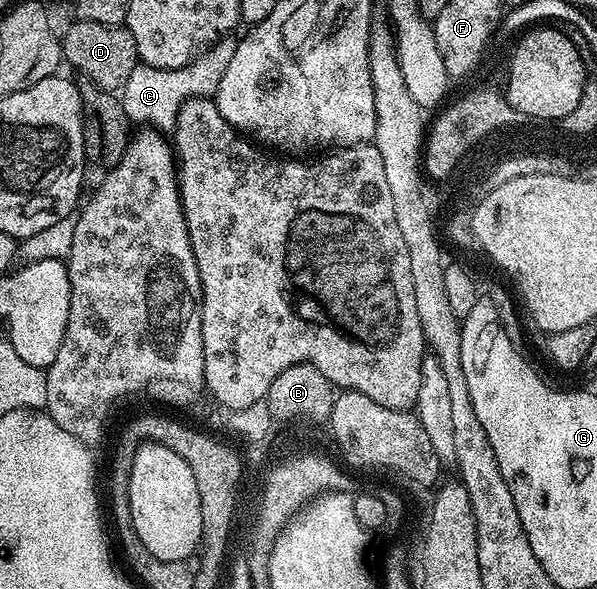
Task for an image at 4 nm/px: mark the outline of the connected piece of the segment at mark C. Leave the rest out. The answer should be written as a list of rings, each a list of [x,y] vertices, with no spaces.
[[[225,36],[209,46],[188,66],[177,70],[159,70],[143,64],[136,65],[122,91],[126,116],[133,124],[147,124],[161,132],[171,131],[184,102],[192,98],[212,98],[218,92],[218,84],[222,84],[222,76],[234,56],[236,43],[235,37]]]

